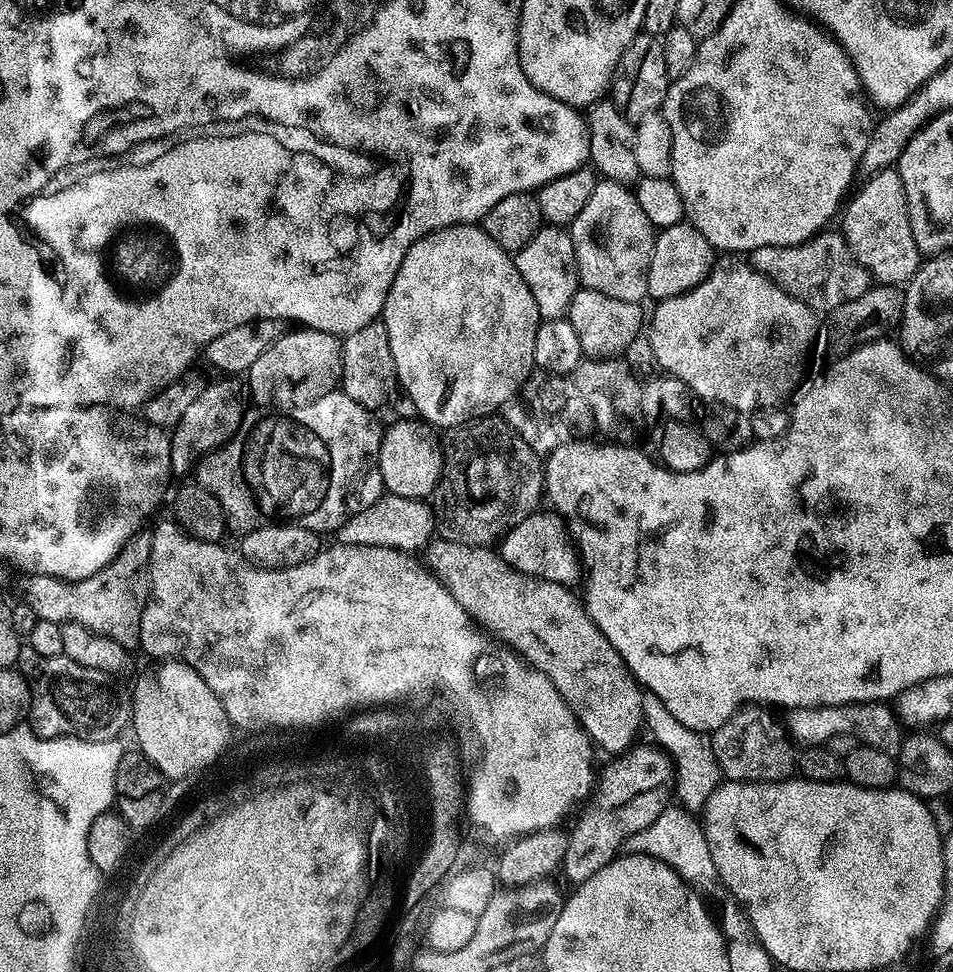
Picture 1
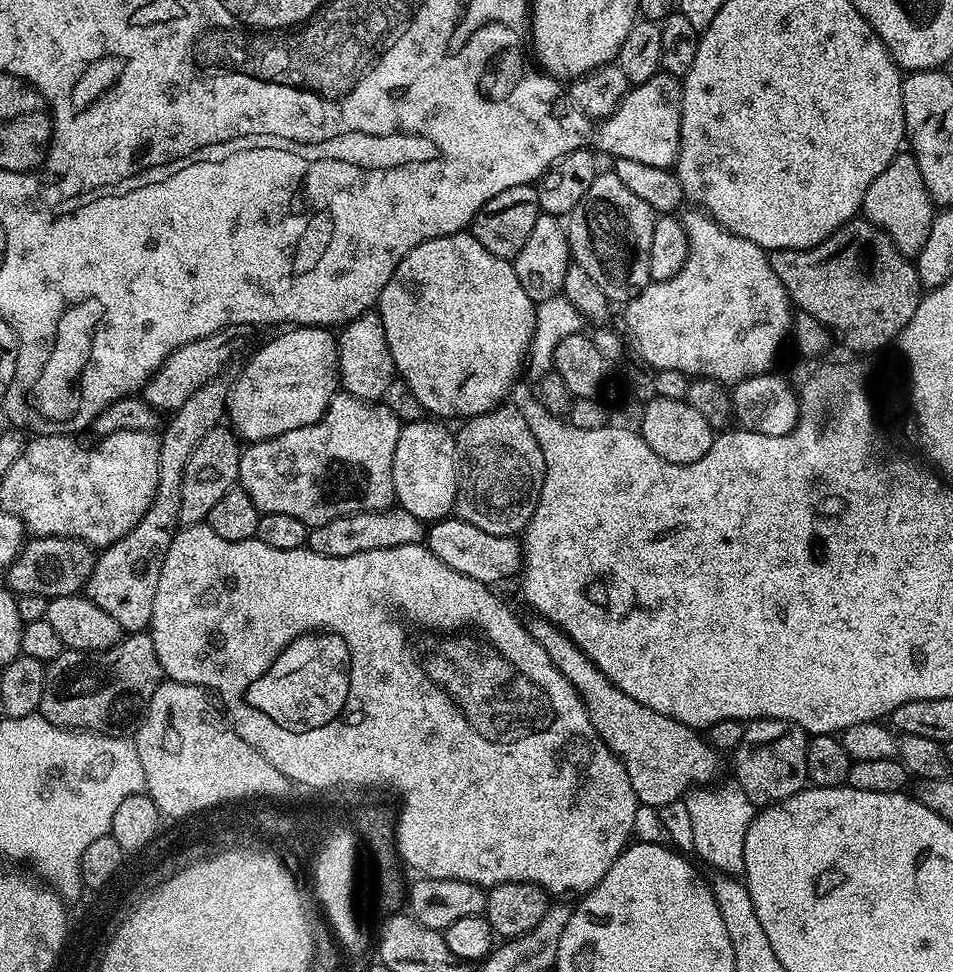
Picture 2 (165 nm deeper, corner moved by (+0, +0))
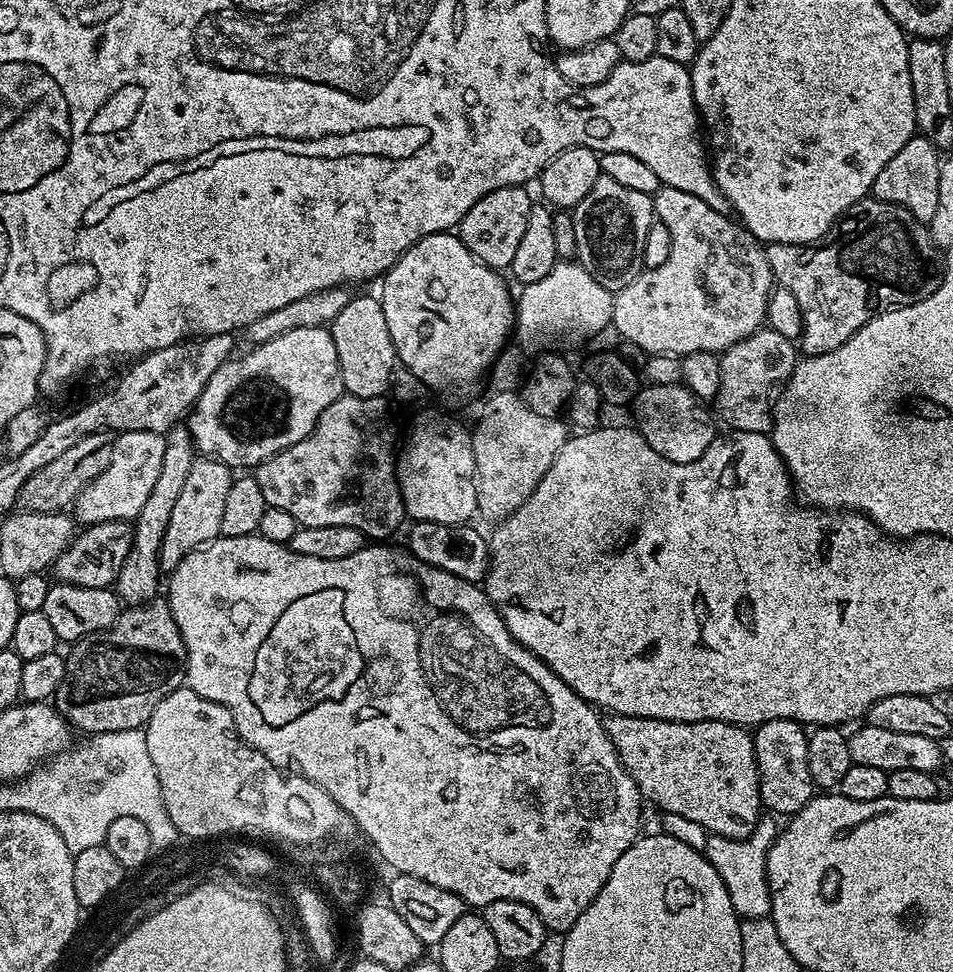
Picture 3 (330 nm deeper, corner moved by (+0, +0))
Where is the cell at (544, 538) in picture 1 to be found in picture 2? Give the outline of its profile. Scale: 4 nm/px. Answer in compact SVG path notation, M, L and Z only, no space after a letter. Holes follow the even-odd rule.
M459 518L435 521L427 529L426 546L434 555L442 558L450 570L458 570L458 574L489 586L496 586L499 580L510 579L522 568L522 544L516 536L486 534L486 530L478 530L478 526L470 526L470 522Z

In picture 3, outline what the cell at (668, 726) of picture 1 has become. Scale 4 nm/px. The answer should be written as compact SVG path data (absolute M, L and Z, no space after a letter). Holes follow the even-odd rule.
M761 815L760 821L745 840L731 840L725 836L709 835L703 854L718 870L718 878L726 882L726 894L730 894L730 902L736 915L744 920L762 919L772 911L770 906L770 886L766 878L766 858L770 846L776 840L778 824L771 815Z

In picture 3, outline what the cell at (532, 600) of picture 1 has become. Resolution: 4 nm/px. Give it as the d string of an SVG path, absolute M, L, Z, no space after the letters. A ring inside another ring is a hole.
M609 715L604 720L604 729L610 742L614 742L621 766L630 774L647 803L649 800L657 804L669 817L680 814L690 818L714 836L745 840L756 829L762 815L760 775L756 773L753 733L747 727L721 720L699 720L687 724L677 720Z

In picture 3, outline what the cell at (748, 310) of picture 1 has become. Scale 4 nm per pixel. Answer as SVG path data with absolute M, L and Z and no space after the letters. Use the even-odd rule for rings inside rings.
M662 186L652 196L652 211L655 219L661 220L666 230L670 230L670 258L666 258L662 266L645 268L630 286L615 293L611 324L620 331L621 341L638 346L653 356L668 352L683 358L699 352L722 354L730 346L742 342L742 338L765 327L766 306L774 277L765 245L756 235L731 215L714 210L714 206L706 206L702 198L686 194L686 190Z

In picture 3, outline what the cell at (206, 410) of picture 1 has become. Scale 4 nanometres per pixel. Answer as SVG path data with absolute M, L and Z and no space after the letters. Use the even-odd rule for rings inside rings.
M200 456L190 466L190 475L182 486L182 495L178 498L170 514L170 526L160 547L160 567L171 570L196 548L215 540L222 530L222 513L226 506L226 497L230 495L230 486L234 479L233 469L227 468L220 460L210 456Z

